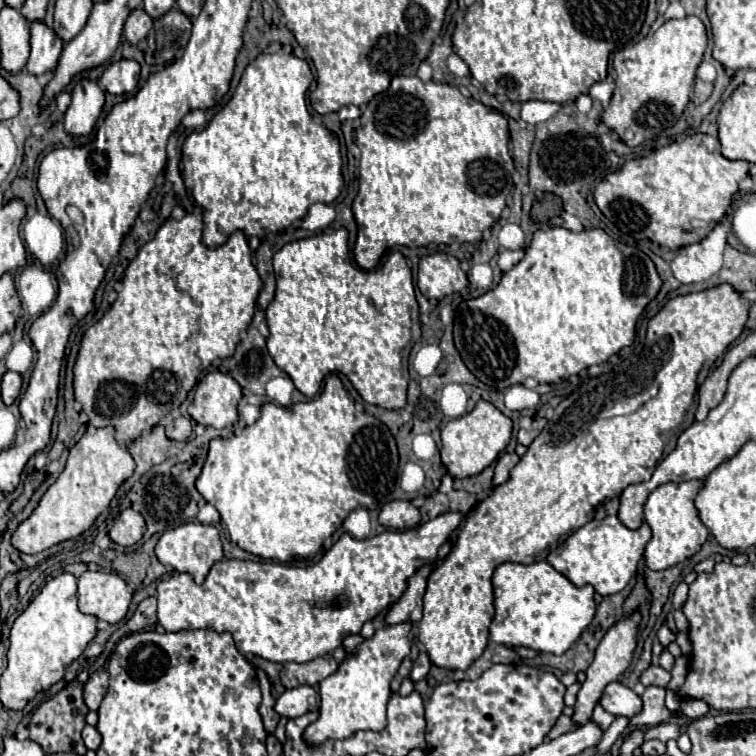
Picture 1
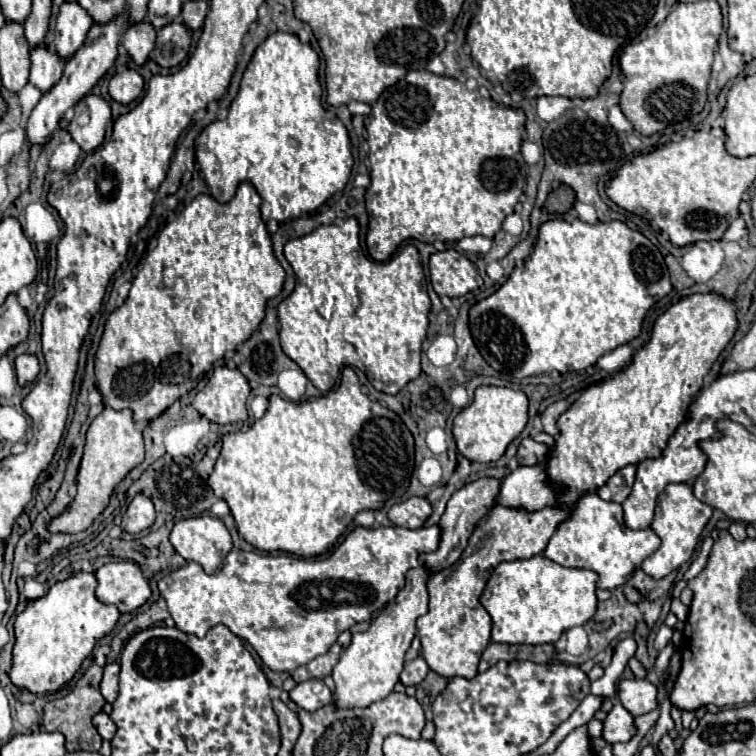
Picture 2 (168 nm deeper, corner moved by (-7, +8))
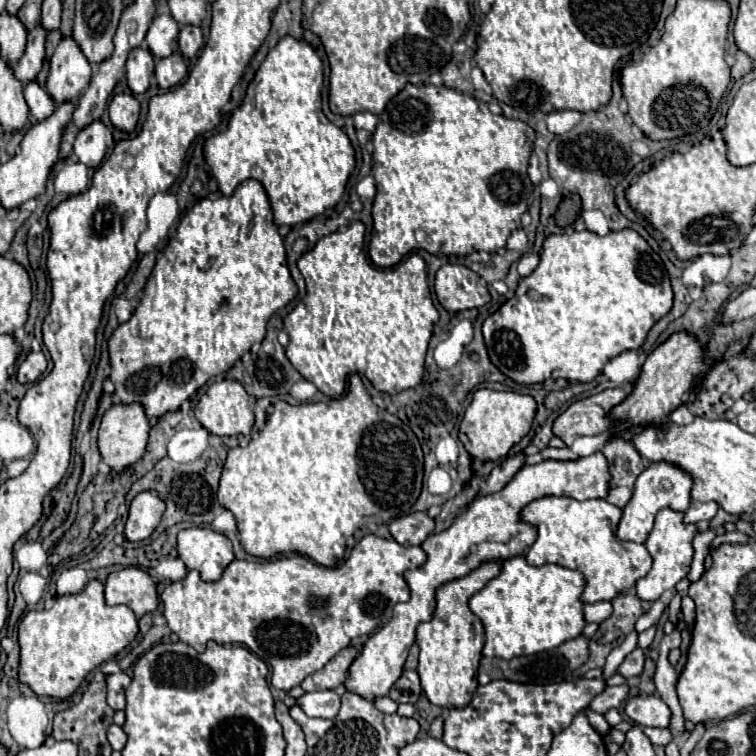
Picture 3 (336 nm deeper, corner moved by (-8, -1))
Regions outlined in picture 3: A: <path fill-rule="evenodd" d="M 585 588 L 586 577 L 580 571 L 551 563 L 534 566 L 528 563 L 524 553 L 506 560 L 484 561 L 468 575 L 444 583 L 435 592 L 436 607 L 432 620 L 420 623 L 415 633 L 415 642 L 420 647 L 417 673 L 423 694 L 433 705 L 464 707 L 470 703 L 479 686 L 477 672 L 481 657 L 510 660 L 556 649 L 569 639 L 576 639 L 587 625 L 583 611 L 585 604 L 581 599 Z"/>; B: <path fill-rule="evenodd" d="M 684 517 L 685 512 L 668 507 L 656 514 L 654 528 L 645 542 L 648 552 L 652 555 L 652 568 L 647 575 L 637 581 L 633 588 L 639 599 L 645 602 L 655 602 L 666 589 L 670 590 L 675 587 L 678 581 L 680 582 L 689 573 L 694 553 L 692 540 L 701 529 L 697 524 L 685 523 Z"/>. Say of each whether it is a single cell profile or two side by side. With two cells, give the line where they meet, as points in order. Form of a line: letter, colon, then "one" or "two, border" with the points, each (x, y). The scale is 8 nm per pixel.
A: two, border (504, 560), (499, 573), (468, 602), (469, 608), (483, 624), (483, 655)
B: one

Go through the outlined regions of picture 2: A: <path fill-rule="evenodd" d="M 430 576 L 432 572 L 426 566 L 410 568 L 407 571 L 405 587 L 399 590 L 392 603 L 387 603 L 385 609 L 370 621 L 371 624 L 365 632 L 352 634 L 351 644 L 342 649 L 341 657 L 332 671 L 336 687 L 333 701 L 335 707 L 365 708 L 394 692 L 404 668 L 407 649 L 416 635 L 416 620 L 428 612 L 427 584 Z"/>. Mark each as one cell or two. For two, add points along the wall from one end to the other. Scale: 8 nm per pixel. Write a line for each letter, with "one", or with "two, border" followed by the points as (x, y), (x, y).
A: one

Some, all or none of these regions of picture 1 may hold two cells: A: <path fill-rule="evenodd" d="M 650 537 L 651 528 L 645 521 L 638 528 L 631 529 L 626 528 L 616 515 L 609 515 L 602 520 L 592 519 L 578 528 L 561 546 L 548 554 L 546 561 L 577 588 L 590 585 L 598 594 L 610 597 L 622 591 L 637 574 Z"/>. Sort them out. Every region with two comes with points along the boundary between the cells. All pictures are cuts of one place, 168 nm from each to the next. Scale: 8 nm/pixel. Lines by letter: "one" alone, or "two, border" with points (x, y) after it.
A: one

